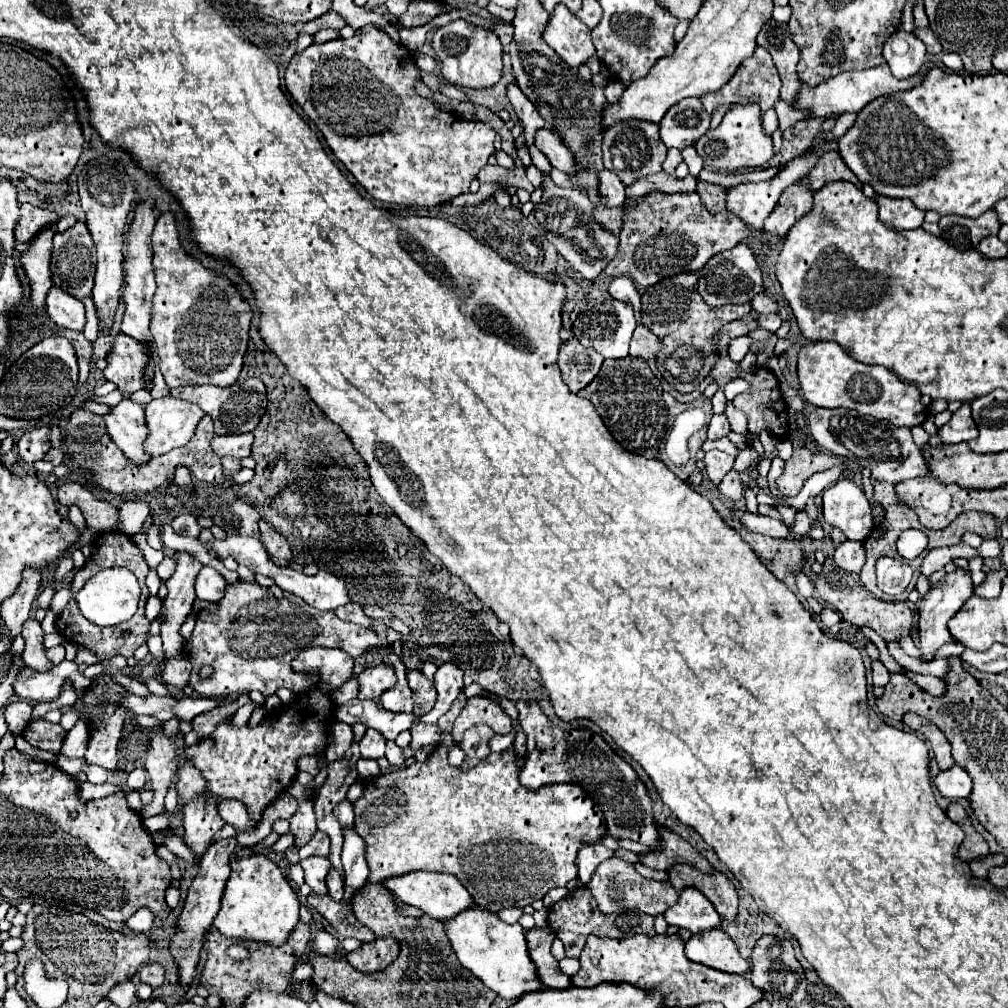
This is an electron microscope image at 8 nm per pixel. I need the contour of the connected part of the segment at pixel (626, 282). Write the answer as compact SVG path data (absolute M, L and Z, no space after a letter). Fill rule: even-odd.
M617 276L609 282L609 288L607 292L615 298L615 300L621 300L621 302L631 302L635 306L635 318L640 322L642 317L641 312L641 296L639 296L639 290L635 288L633 280L631 278L625 278L625 276Z

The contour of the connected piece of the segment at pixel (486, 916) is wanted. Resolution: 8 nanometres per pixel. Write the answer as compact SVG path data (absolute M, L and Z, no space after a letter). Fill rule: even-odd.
M473 908L451 918L445 928L459 962L501 998L517 1000L527 992L537 992L543 988L537 968L529 956L525 930L521 924L505 924L495 914L489 914L489 910Z

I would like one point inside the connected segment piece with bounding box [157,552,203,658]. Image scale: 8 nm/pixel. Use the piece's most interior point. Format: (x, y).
(175, 608)

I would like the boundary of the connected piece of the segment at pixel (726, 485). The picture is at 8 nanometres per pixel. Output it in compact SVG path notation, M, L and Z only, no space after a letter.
M729 470L725 474L725 478L719 484L719 492L731 500L739 500L743 496L743 486L741 486L741 478L737 470Z

